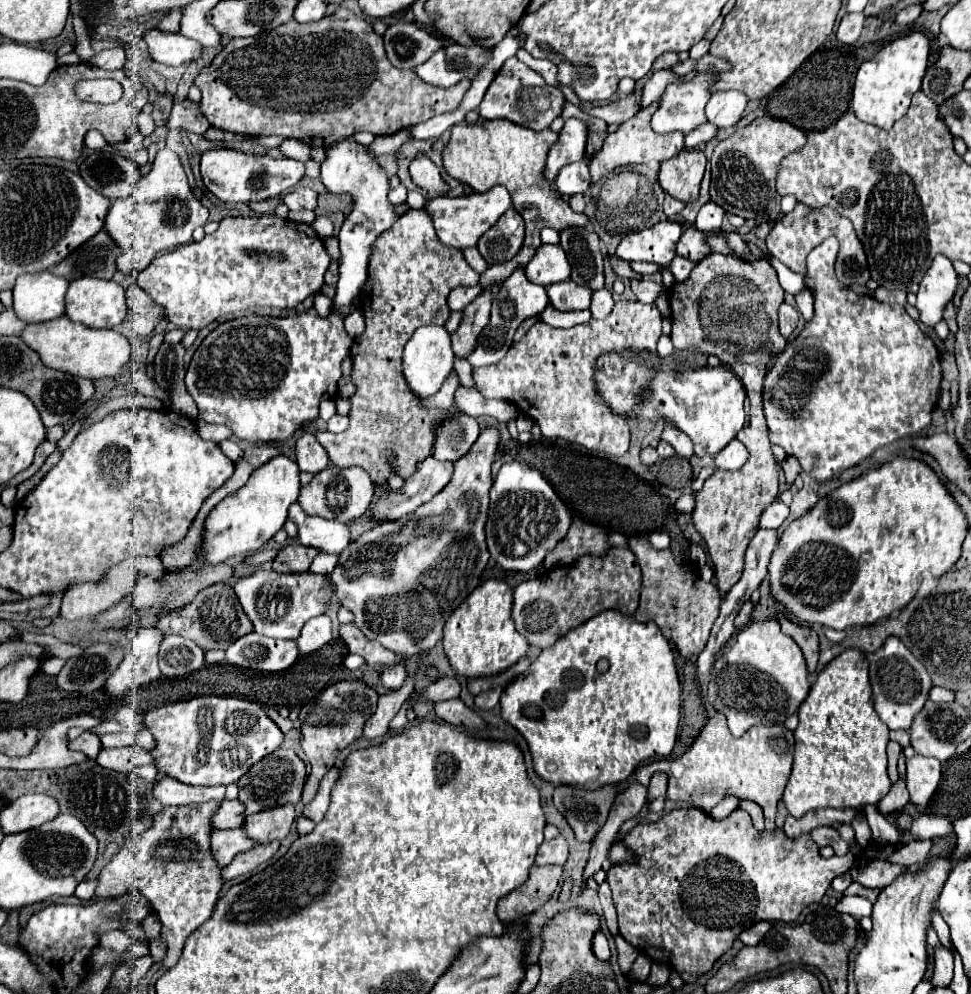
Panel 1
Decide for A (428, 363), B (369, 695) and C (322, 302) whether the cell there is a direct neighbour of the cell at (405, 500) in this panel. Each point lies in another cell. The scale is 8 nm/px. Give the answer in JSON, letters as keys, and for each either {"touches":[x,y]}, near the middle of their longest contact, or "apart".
{"A":"apart","B":"apart","C":"apart"}

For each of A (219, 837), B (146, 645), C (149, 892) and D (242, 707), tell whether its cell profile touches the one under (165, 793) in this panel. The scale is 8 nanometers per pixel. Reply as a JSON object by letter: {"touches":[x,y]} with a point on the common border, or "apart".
{"A":"apart","B":"apart","C":{"touches":[193,803]},"D":{"touches":[190,784]}}

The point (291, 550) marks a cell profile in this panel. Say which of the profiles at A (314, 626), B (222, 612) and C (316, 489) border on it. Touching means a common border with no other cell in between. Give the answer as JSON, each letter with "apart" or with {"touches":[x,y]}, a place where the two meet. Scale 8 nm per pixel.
{"A":"apart","B":"apart","C":"apart"}

